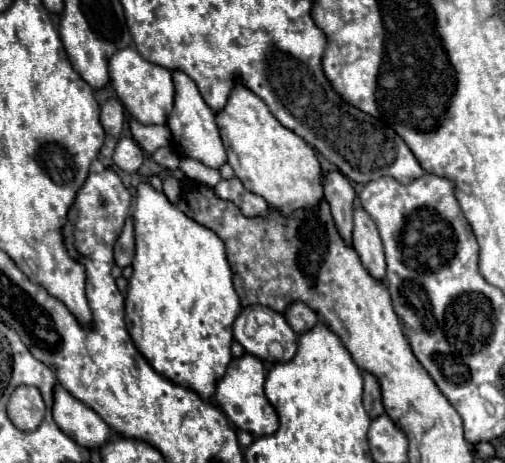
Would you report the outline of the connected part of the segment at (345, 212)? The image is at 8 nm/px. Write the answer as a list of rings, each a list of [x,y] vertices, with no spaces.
[[[341,172],[327,174],[327,180],[325,180],[325,200],[331,206],[331,214],[333,214],[337,232],[341,234],[343,242],[347,246],[351,246],[355,190],[353,190],[351,182]]]

